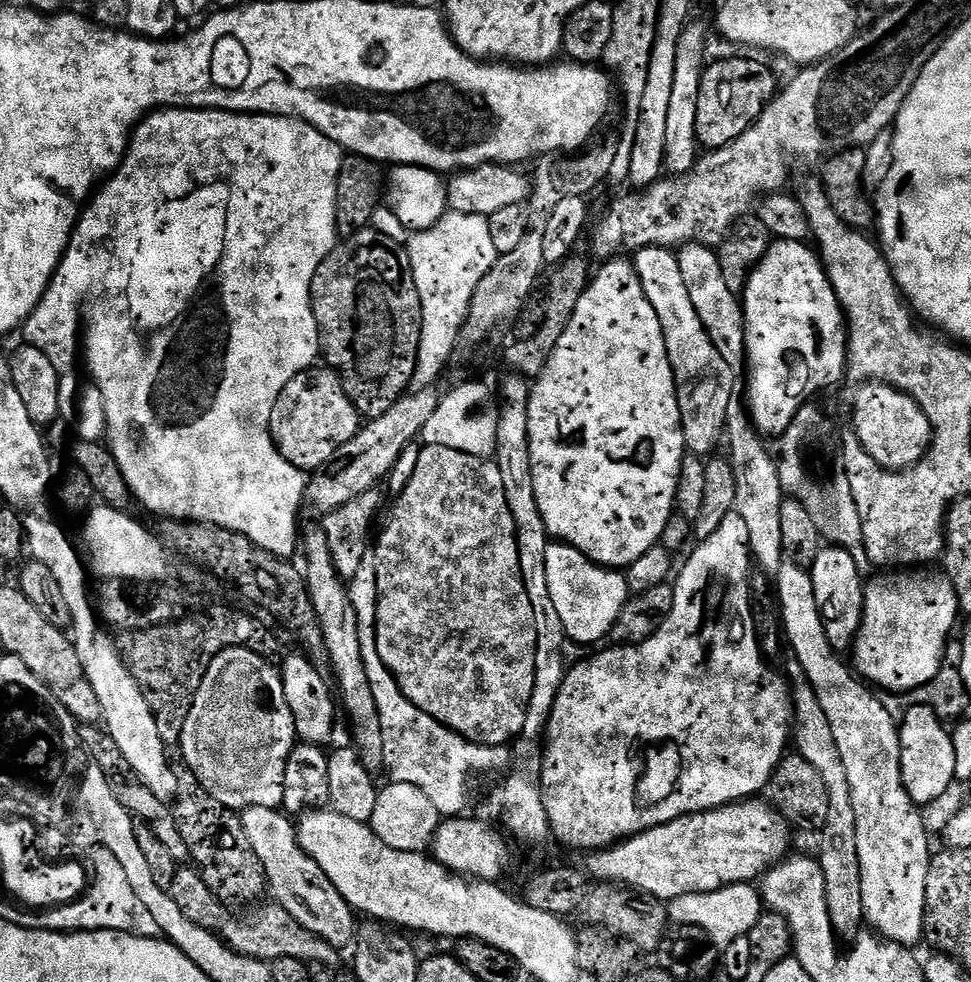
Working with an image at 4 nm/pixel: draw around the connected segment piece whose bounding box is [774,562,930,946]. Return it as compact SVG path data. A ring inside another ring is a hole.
M785 562L777 573L774 585L776 595L779 598L780 621L783 624L783 635L786 637L787 647L792 647L795 663L802 666L810 686L818 694L818 702L822 702L822 710L826 710L826 718L830 722L830 730L834 730L834 742L838 742L838 754L842 754L842 766L846 766L846 778L850 781L850 790L852 791L852 801L854 802L854 820L858 830L858 862L862 866L862 906L864 907L864 919L869 925L873 924L875 931L885 940L892 940L896 944L905 946L916 946L919 940L925 939L924 934L924 914L926 912L926 874L930 863L930 851L928 852L928 841L930 835L926 827L923 826L921 809L912 801L908 793L909 785L903 782L902 772L902 750L900 749L900 729L898 727L897 717L892 717L892 712L875 696L877 693L863 679L858 678L857 673L853 671L847 663L843 664L841 657L833 648L830 638L826 634L824 625L824 613L822 611L822 600L818 595L818 584L812 581L813 573L809 569L798 566L791 562Z

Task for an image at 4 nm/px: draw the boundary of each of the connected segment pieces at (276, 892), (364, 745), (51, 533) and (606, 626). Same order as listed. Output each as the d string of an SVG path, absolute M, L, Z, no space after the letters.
M266 806L245 808L242 812L244 833L246 838L250 838L250 846L254 846L254 854L258 854L262 862L267 891L272 891L271 899L284 908L290 918L306 926L310 934L322 938L338 950L344 950L358 936L354 909L348 905L346 898L342 898L342 894L338 894L330 878L322 874L322 866L318 866L318 862L314 862L314 858L300 848L296 824L287 819L291 820L283 811Z
M316 526L305 536L303 533L302 556L303 552L302 571L308 582L310 602L314 602L314 614L318 614L318 622L322 626L322 638L326 642L326 650L330 654L330 672L336 675L336 684L340 687L338 700L343 711L344 708L348 711L348 720L352 723L351 743L368 772L383 773L382 722L378 714L378 706L374 702L374 690L370 690L370 682L366 678L366 666L362 662L362 642L358 638L358 614L354 614L351 594L345 581L341 580L336 572L334 558L330 558L330 546L326 542L323 527Z
M40 516L27 517L24 520L24 535L31 559L42 562L42 566L47 566L54 573L66 606L70 606L70 639L90 686L94 686L94 694L98 694L103 727L108 735L114 738L114 742L118 742L122 758L130 762L134 774L138 774L143 784L150 786L150 790L154 790L160 800L171 801L179 791L179 777L176 778L175 772L168 765L168 756L164 753L167 752L166 746L162 742L162 734L158 734L158 722L154 722L154 714L146 702L144 691L133 678L121 649L120 652L116 649L115 642L107 636L109 633L102 627L102 621L90 595L90 584L88 588L89 573L77 545L75 548L68 541L67 534L58 525L50 520L43 520Z
M549 543L546 550L546 582L550 585L550 599L558 609L558 618L562 618L565 637L583 646L596 644L603 636L605 639L630 599L623 571L601 568L569 544Z

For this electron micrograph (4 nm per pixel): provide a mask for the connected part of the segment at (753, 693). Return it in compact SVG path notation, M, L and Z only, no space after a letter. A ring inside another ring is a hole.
M735 510L726 514L722 526L719 526L716 533L699 541L695 545L696 549L695 547L691 549L692 557L685 562L680 577L678 572L674 580L676 590L674 610L670 610L670 618L662 622L660 629L649 640L641 644L608 646L605 652L600 652L597 656L589 655L580 664L565 671L562 690L558 690L558 698L550 714L546 733L548 741L544 748L544 761L538 779L542 806L546 806L551 835L555 839L557 836L566 847L577 848L578 851L584 852L583 854L610 848L622 840L627 840L629 836L636 836L648 828L669 824L683 816L694 816L698 812L713 812L715 808L724 808L727 804L738 804L741 800L759 797L760 791L763 788L765 791L771 785L776 767L786 755L784 747L787 744L789 747L790 737L794 732L794 709L792 694L785 677L783 675L780 677L772 669L775 667L769 666L761 655L756 622L752 617L752 590L749 579L754 568L754 559L748 547L749 542L750 534L742 514L738 514Z

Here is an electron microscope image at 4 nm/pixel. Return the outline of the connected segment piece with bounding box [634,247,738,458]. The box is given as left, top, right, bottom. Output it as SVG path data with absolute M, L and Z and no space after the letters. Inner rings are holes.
M641 248L635 253L636 273L650 298L650 306L662 322L662 334L670 358L672 373L676 379L676 397L680 411L680 425L684 431L684 446L691 455L708 458L716 447L721 447L725 439L726 410L730 407L730 398L737 391L737 373L726 366L722 354L718 354L698 310L690 303L690 293L682 282L682 270L678 270L676 252L667 248Z

